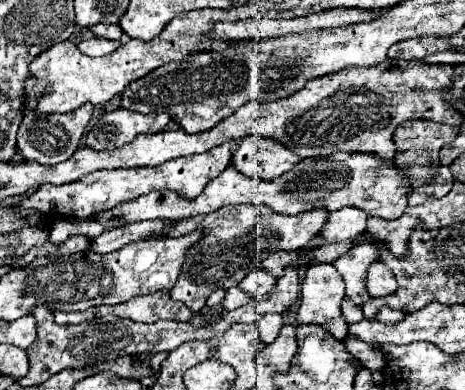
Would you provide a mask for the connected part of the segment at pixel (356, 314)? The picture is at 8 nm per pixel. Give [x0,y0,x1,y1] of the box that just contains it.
[340,296,364,324]

